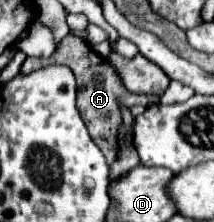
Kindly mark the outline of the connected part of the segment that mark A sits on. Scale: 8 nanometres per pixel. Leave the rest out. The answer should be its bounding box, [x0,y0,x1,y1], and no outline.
[42,36,158,164]

